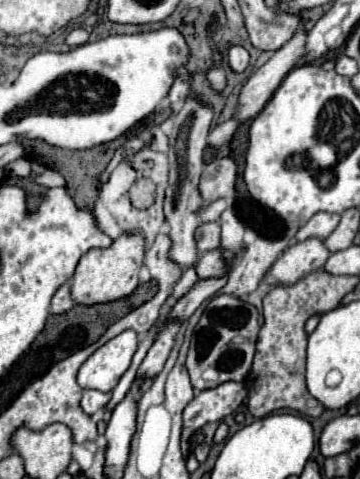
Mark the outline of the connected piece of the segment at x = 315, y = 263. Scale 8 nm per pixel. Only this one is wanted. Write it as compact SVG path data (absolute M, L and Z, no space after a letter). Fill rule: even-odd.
M307 239L303 243L295 243L289 247L269 269L271 275L285 287L295 285L301 277L317 271L327 263L329 251L325 249L321 239Z

